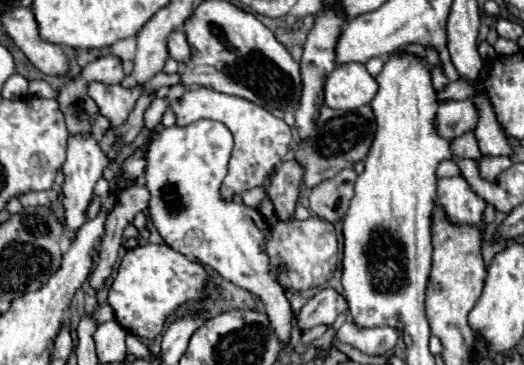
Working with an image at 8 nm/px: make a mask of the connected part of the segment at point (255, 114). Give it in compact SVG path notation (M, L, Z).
M191 88L179 100L175 100L171 104L171 110L177 118L175 120L177 126L187 126L195 120L207 118L207 120L217 120L217 122L225 124L229 128L229 132L233 134L235 146L233 146L233 154L229 160L229 174L225 176L225 180L221 184L223 200L233 200L251 188L265 186L269 182L269 172L289 152L291 128L281 118L275 118L271 112L267 112L265 108L261 108L245 98L221 94L211 88Z

